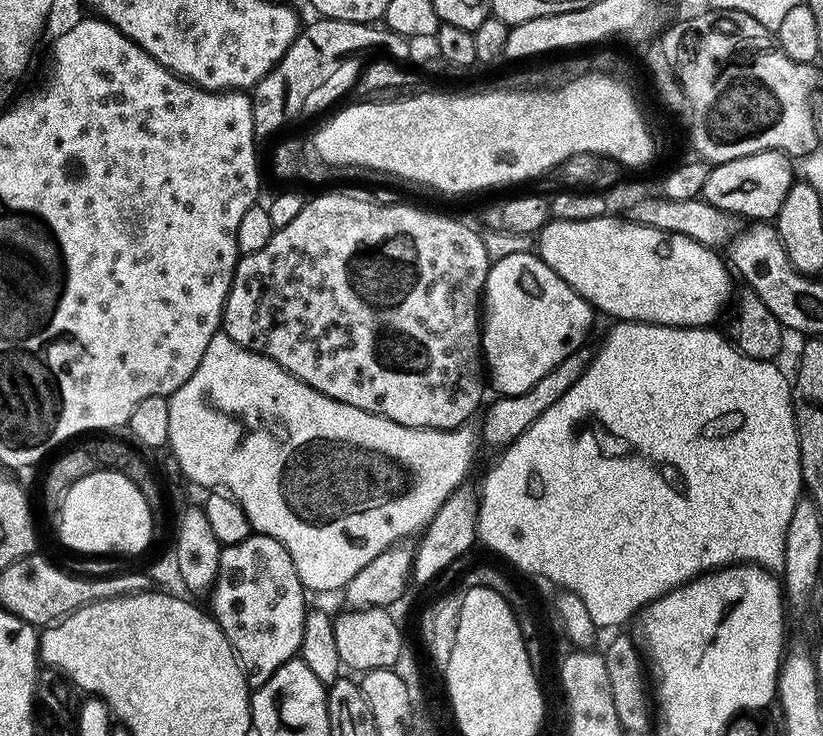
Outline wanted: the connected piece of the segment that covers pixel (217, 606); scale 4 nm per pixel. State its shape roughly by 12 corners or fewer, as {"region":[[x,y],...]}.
{"region":[[223,545],[210,585],[247,683],[301,651],[306,589],[286,546]]}

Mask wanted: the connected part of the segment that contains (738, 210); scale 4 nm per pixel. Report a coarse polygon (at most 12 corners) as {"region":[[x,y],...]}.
{"region":[[759,152],[709,167],[702,198],[772,222],[794,164]]}

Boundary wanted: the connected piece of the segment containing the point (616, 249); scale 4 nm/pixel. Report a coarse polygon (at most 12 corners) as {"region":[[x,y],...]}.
{"region":[[612,214],[549,219],[538,255],[597,313],[715,325],[719,251]]}

